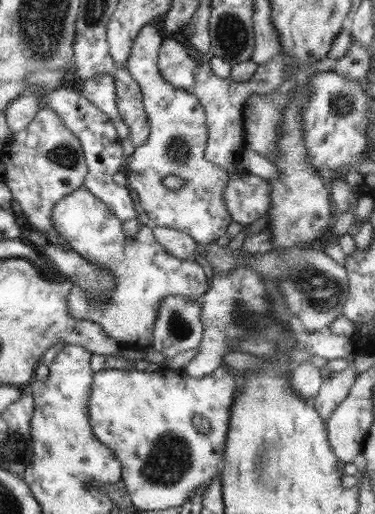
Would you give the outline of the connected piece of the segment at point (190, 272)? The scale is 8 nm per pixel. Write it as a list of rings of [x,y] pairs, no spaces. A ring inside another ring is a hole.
[[[84,187],[60,199],[52,210],[51,220],[53,229],[59,231],[72,251],[98,266],[108,268],[116,282],[116,287],[110,293],[110,301],[106,305],[92,307],[86,290],[76,281],[67,279],[72,285],[68,295],[68,310],[72,312],[72,318],[93,321],[102,327],[108,338],[124,344],[126,348],[144,350],[151,346],[158,308],[164,298],[198,298],[206,291],[206,273],[200,264],[194,260],[180,259],[162,247],[154,237],[151,224],[141,224],[138,233],[129,238],[124,233],[123,221]]]

